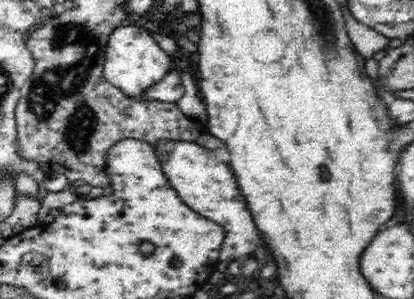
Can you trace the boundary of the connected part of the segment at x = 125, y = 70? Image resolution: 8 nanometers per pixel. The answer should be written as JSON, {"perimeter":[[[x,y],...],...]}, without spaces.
{"perimeter":[[[121,26],[117,28],[107,41],[103,64],[104,77],[111,84],[124,92],[128,98],[141,101],[146,90],[155,86],[171,68],[171,57],[161,49],[145,28],[137,26]]]}

